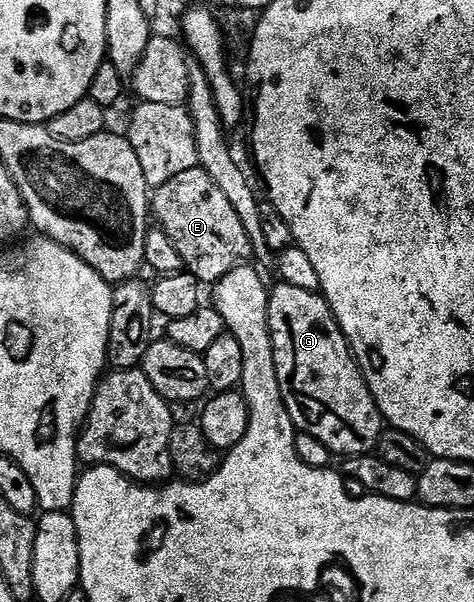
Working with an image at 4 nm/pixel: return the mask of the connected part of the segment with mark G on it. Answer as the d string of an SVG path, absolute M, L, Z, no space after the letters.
M284 282L278 283L278 285L278 288L274 287L269 293L269 329L271 330L273 349L275 350L275 366L279 374L279 386L283 390L283 402L291 414L293 424L298 430L304 430L317 438L319 442L325 443L331 453L336 454L338 457L341 455L341 458L348 458L372 453L376 449L378 442L381 441L383 417L380 410L377 409L377 399L373 397L373 391L369 389L369 383L365 380L365 375L363 375L361 368L357 364L357 357L353 355L353 350L349 347L349 339L343 334L343 330L331 310L331 306L325 301L325 297L321 292L303 290L299 286Z

